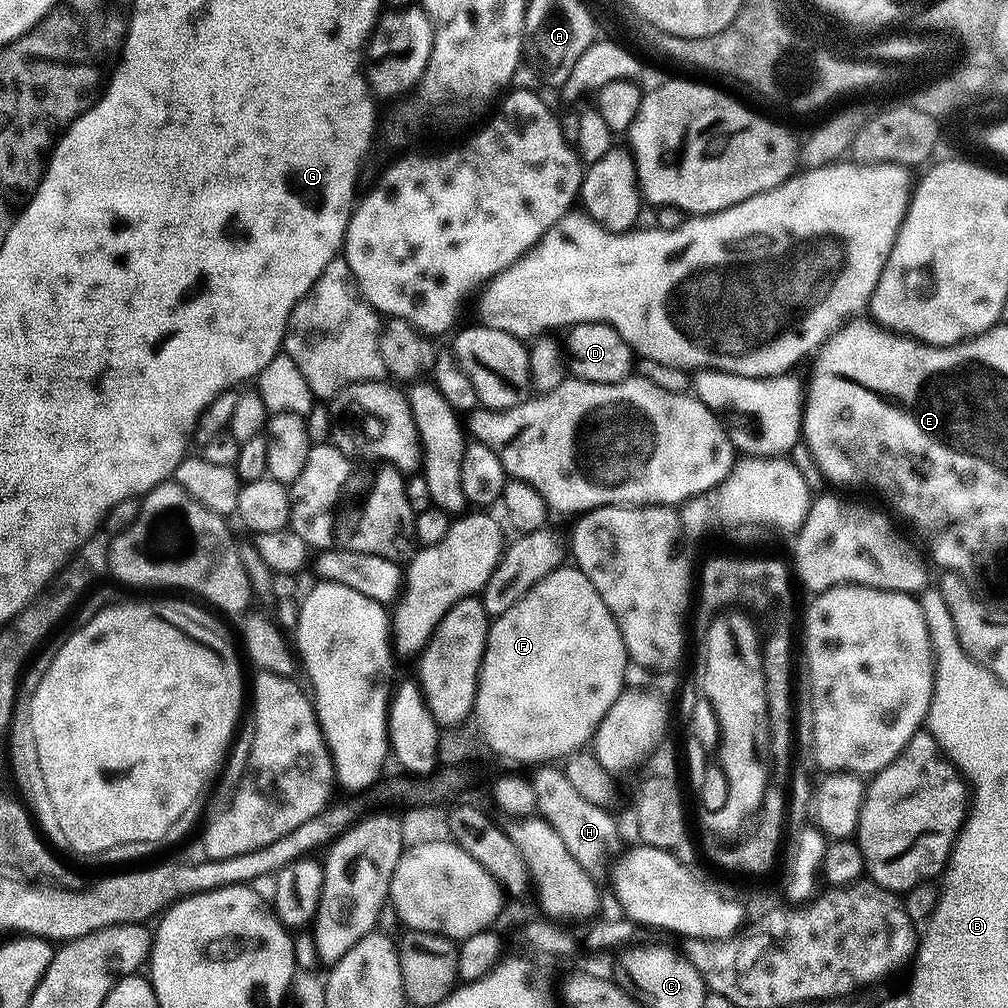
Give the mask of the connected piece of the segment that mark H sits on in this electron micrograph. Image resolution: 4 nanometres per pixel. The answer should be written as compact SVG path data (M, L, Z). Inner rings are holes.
M540 766L533 772L536 773L531 773L530 779L536 795L536 812L543 820L550 822L550 826L554 826L554 831L557 832L558 838L562 838L566 850L570 850L570 854L574 854L574 862L578 862L578 866L582 866L582 870L586 874L593 878L600 878L604 867L608 864L608 856L614 855L620 848L620 828L616 825L615 818L607 812L607 807L594 802L586 802L586 798L582 798L582 794L578 794L578 790L574 790L574 786L559 767Z

